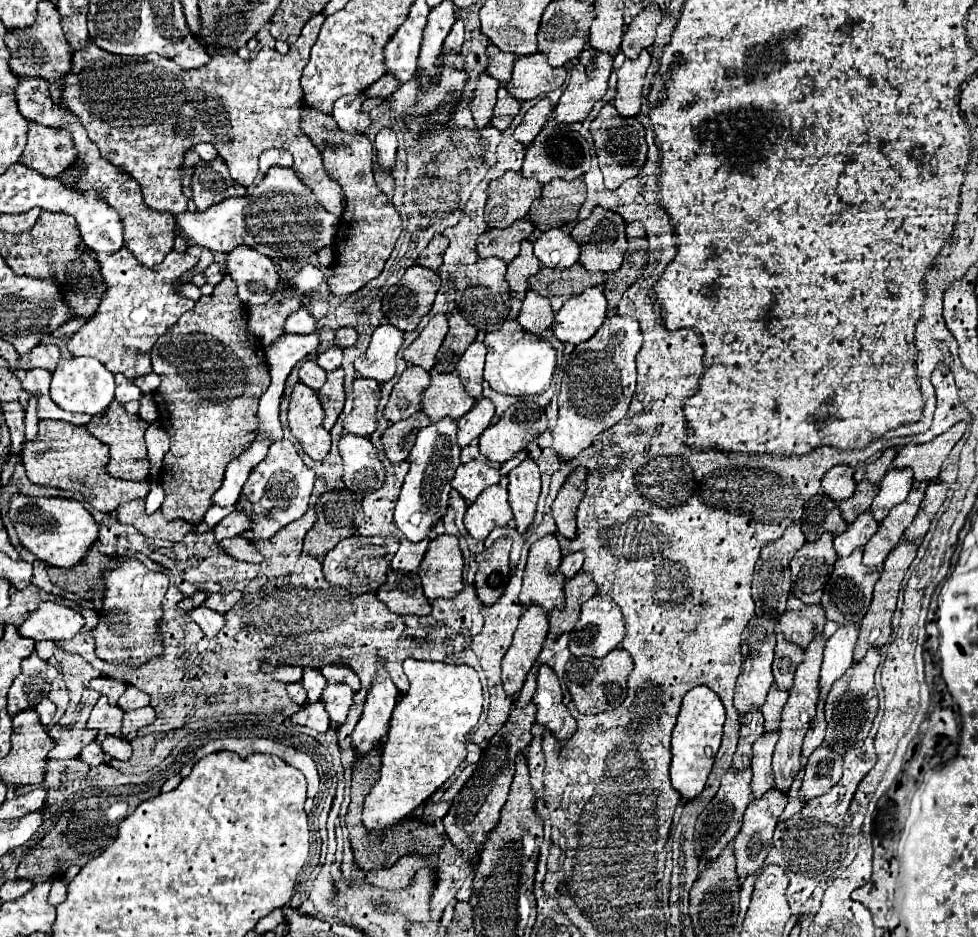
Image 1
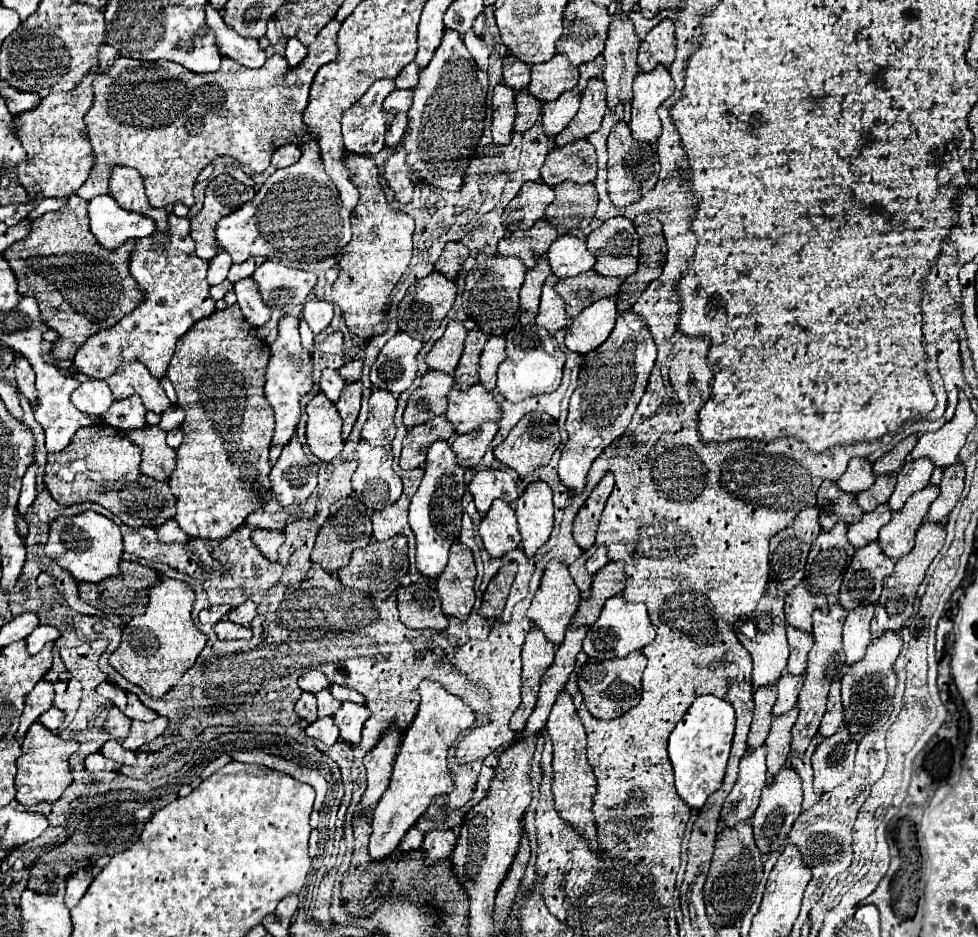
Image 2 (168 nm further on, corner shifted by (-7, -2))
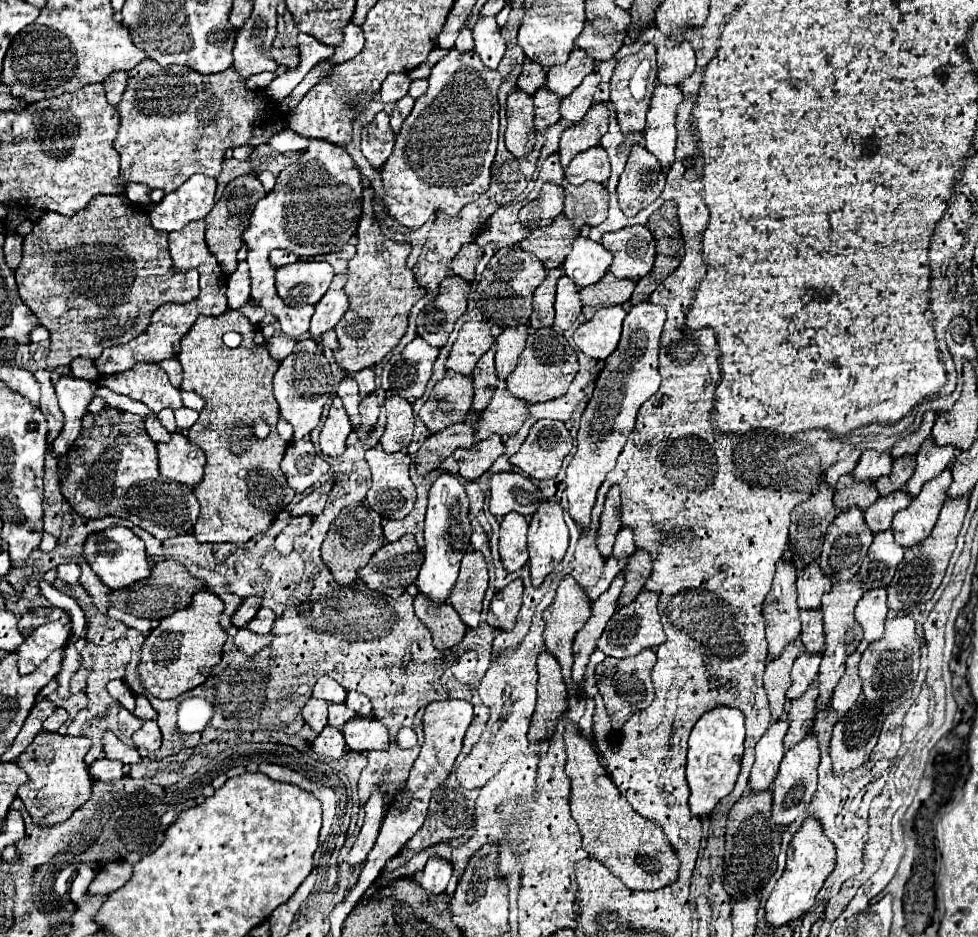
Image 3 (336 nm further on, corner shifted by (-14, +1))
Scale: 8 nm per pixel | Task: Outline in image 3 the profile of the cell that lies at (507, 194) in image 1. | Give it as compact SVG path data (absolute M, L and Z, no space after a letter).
M544 183L538 199L520 209L520 221L526 229L534 231L548 227L564 209L564 187L556 183Z

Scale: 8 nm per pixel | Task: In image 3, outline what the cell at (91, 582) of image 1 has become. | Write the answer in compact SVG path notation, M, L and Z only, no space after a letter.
M160 561L158 565L152 567L152 577L146 581L138 581L134 589L118 589L110 593L110 599L114 607L126 611L126 613L136 613L138 617L144 619L162 619L178 609L186 609L192 603L192 595L200 593L206 589L206 583L202 579L196 579L188 573L188 569L180 561Z

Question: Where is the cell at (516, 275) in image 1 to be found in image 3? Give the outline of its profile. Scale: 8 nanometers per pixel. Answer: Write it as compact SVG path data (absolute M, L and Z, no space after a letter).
M562 267L548 271L546 281L534 291L534 313L530 317L530 327L532 331L542 329L542 327L552 327L554 323L554 293L556 293L556 283L562 277Z

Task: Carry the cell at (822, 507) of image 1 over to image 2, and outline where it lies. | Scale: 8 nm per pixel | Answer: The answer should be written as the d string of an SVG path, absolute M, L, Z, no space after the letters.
M823 482L817 492L819 506L819 526L821 530L831 530L837 522L855 524L861 520L863 512L855 504L855 494L847 494L837 488L835 482Z

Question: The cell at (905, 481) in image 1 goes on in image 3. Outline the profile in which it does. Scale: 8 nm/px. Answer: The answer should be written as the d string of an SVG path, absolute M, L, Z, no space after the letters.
M924 443L916 455L916 471L912 479L906 483L906 489L916 497L922 489L922 485L934 477L938 477L954 459L954 445L936 445L936 443Z

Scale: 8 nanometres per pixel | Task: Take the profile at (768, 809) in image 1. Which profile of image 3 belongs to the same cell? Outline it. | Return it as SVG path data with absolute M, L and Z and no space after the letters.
M808 735L806 739L802 739L798 745L794 745L794 749L786 751L778 777L774 781L774 805L772 805L772 821L776 825L790 825L796 817L804 815L810 799L816 791L816 771L818 771L818 763L820 763L820 749L818 749L818 739L816 735Z

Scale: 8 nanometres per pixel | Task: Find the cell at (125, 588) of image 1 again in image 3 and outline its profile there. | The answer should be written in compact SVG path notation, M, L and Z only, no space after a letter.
M202 591L194 595L190 609L178 611L162 619L158 627L150 631L138 667L142 685L148 689L148 693L152 693L158 699L174 699L206 681L210 669L220 663L222 649L228 639L226 631L220 625L222 611L222 599L210 591Z

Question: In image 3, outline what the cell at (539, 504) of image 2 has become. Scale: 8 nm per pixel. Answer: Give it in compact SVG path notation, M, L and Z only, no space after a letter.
M548 501L540 505L528 529L530 577L532 587L540 587L548 573L556 569L568 549L568 527L562 517L562 507Z

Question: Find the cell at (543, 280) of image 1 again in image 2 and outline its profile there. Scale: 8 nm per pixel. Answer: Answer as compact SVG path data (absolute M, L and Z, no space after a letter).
M587 270L581 276L559 280L555 284L555 292L565 300L567 316L573 318L595 300L615 296L619 292L619 284L619 278L607 278L595 270Z

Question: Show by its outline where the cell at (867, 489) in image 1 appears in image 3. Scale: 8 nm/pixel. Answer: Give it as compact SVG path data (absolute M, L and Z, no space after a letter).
M904 455L900 459L896 459L892 465L892 473L874 481L878 493L888 495L896 489L902 489L908 483L908 479L912 477L914 469L916 469L916 457L914 455Z

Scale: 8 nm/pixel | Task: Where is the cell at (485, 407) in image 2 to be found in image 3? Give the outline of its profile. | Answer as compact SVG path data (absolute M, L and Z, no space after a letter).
M498 387L482 417L476 417L476 439L488 439L490 435L510 437L520 431L528 419L528 403L514 397L506 387Z

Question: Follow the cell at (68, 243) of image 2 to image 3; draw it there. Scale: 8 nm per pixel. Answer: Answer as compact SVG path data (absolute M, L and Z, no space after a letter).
M118 195L118 197L96 197L82 213L76 213L74 217L64 217L60 213L46 211L38 221L34 221L32 233L24 237L24 257L22 257L22 265L16 269L16 283L18 283L18 289L20 289L22 301L36 315L38 323L50 331L50 347L48 347L48 355L46 355L48 369L70 365L78 357L96 361L102 355L104 349L116 347L116 345L124 345L124 343L132 341L134 337L142 335L148 329L148 325L150 325L152 313L160 305L164 305L164 303L188 303L188 301L194 301L198 297L198 293L200 293L198 291L198 271L194 271L194 269L176 271L174 269L170 251L168 251L168 235L164 231L152 229L150 227L150 217L148 217L146 209L136 207L134 203L130 203L130 199L126 195Z

